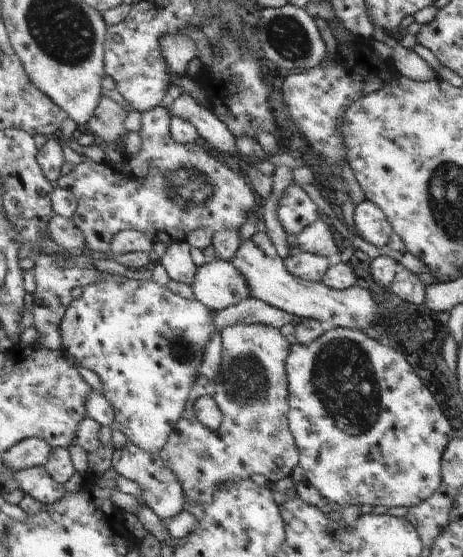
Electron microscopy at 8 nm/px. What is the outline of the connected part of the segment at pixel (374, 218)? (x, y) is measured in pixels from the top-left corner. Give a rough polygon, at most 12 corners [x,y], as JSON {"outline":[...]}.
{"outline":[[370,200],[354,206],[360,238],[374,246],[394,234],[384,212]]}

